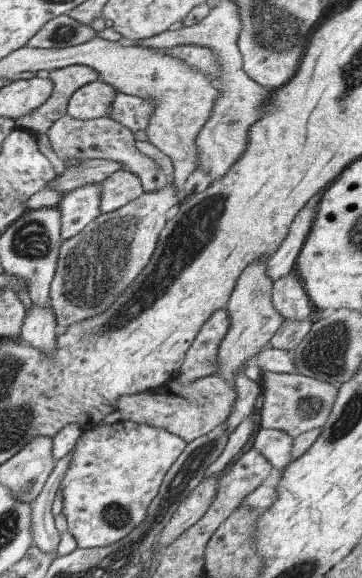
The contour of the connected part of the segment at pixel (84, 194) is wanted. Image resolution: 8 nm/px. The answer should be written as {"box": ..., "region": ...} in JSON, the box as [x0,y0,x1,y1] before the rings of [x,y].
{"box":[55,183,101,242],"region":[[[85,183],[83,186],[67,191],[58,202],[58,205],[55,206],[60,214],[60,237],[62,242],[83,231],[100,214],[100,186],[101,183]]]}

